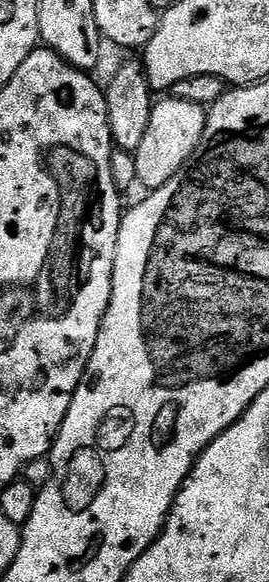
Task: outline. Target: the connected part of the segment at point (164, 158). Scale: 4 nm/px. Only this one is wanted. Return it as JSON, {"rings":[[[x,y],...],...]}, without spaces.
{"rings":[[[172,97],[158,98],[153,104],[151,121],[147,125],[147,134],[144,135],[142,143],[139,144],[139,149],[133,155],[135,169],[137,170],[137,179],[149,186],[151,191],[157,191],[163,185],[167,185],[167,181],[171,181],[176,177],[186,164],[192,160],[205,132],[206,118],[206,108],[195,105],[191,101],[183,101],[182,99]]]}

